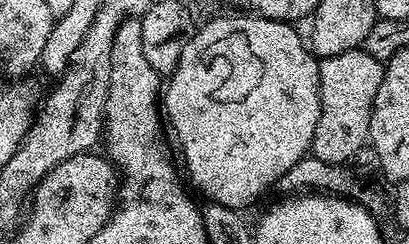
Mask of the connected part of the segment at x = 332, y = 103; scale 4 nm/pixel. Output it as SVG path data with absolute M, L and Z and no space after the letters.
M354 48L345 54L337 54L336 56L324 56L319 60L319 93L321 94L321 118L317 118L317 130L313 134L313 142L311 143L310 155L315 156L321 162L329 162L330 164L346 165L347 160L351 160L359 152L359 147L362 144L366 145L369 140L371 131L371 111L375 105L377 98L377 90L381 90L381 82L383 81L384 61L373 58L373 54L363 51L362 48Z

